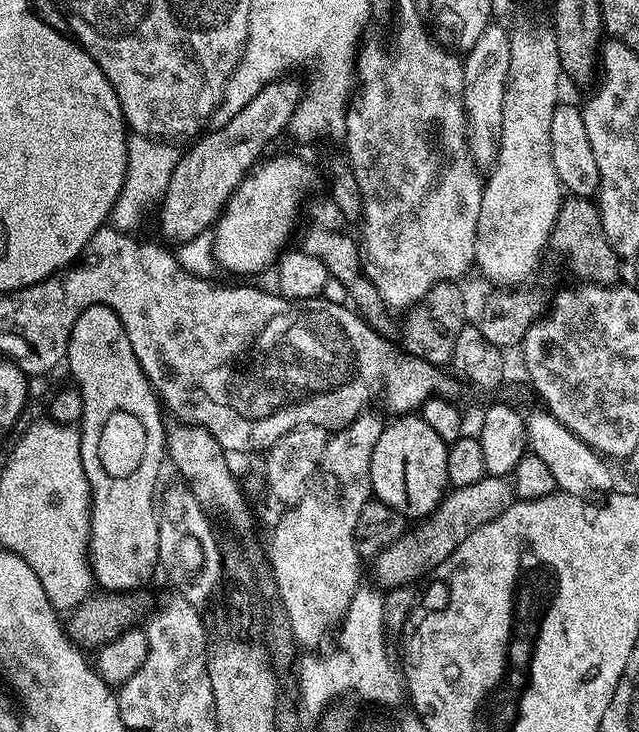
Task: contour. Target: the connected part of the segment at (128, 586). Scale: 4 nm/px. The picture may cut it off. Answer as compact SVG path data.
M93 304L78 314L66 357L66 368L72 371L76 379L74 387L80 392L84 407L78 427L82 470L86 470L86 482L92 491L92 533L88 539L88 561L92 564L92 579L103 591L134 592L145 587L144 583L158 572L160 563L156 479L160 476L160 463L166 460L166 419L160 398L138 362L126 330L116 332L116 320L112 320L112 328L104 328L96 312L100 312L100 316L108 316L104 306L96 308Z

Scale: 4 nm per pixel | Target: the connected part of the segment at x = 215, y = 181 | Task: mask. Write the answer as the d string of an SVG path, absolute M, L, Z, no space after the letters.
M288 79L271 80L247 104L237 107L236 113L221 128L213 132L205 131L195 141L197 144L185 156L183 153L177 159L170 174L170 182L158 204L160 232L166 239L173 240L173 245L182 245L205 233L224 211L228 199L242 183L244 176L268 152L267 148L283 132L289 131L292 115L302 95L302 84L301 81L299 84L296 80Z

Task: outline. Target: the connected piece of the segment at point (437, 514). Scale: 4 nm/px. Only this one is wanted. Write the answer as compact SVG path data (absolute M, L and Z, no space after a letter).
M487 475L482 478L482 482L474 482L474 486L452 488L435 512L421 523L424 524L421 528L406 531L396 542L386 546L374 557L375 583L384 590L403 588L411 585L411 580L418 579L420 575L423 577L431 573L470 533L478 530L478 526L498 518L498 514L502 514L502 510L506 510L513 500L513 485L503 476Z

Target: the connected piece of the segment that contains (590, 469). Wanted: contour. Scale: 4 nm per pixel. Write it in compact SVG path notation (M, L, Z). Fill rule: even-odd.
M546 410L539 411L532 413L529 411L524 417L524 425L528 435L528 447L530 452L540 458L543 465L550 470L554 476L557 489L562 492L569 492L570 494L607 493L613 487L612 472L608 469L609 461L592 449L589 444L582 442L577 433L566 430L566 426L562 426L558 422L558 418L554 418Z

